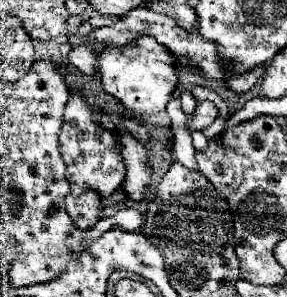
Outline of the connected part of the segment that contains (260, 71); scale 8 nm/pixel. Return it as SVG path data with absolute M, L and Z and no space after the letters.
M258 66L245 74L227 79L226 84L237 94L246 93L263 77L266 69L267 67Z

